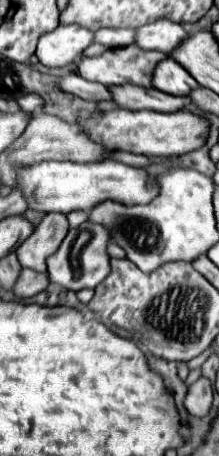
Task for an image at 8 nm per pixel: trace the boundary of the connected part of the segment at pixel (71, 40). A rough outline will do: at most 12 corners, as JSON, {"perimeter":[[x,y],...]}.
{"perimeter":[[76,24],[42,34],[36,56],[44,66],[66,66],[94,34]]}

